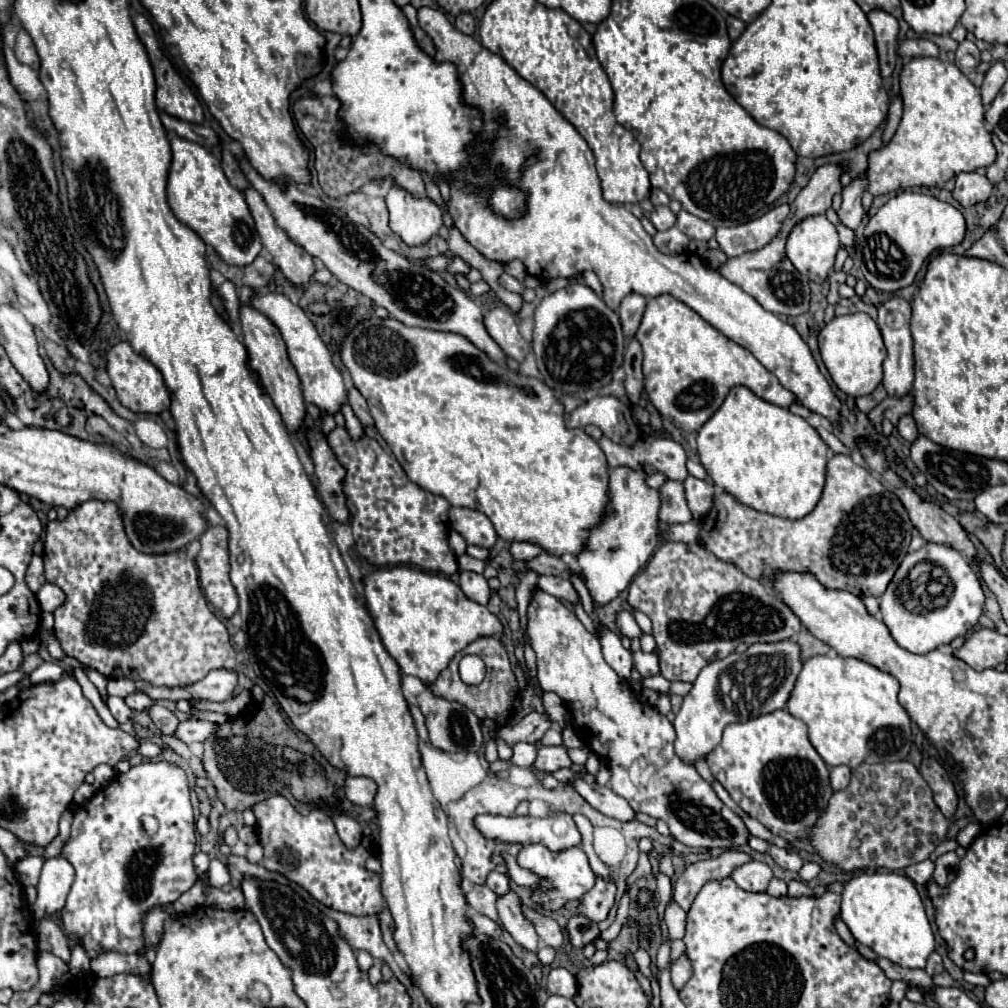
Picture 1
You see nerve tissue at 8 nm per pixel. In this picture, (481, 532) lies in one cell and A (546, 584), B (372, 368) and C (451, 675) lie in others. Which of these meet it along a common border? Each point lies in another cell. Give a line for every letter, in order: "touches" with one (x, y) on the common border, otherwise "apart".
A: apart
B: touches (480, 512)
C: apart

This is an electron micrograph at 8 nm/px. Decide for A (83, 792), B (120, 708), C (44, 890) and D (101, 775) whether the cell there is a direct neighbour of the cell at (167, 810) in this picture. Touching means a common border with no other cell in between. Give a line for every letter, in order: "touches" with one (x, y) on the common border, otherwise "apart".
A: touches (88, 799)
B: apart
C: touches (73, 880)
D: touches (108, 785)

